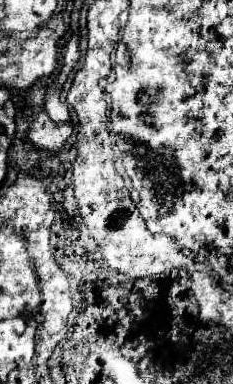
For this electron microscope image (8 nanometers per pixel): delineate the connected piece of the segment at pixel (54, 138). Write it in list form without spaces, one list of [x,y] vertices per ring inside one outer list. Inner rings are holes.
[[[42,112],[32,122],[32,130],[28,132],[28,138],[44,150],[60,152],[60,148],[70,140],[72,132],[74,132],[72,124],[56,124],[48,118],[46,112]]]

